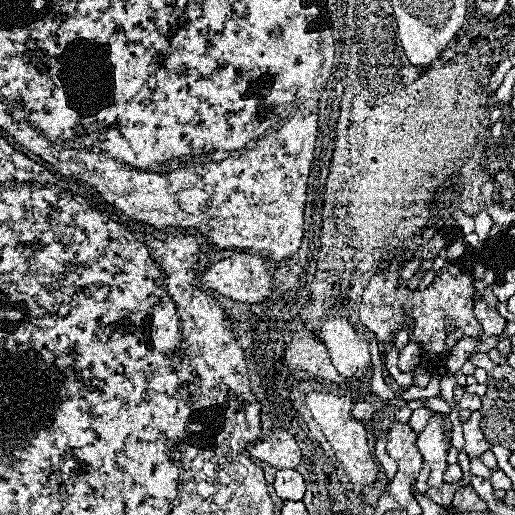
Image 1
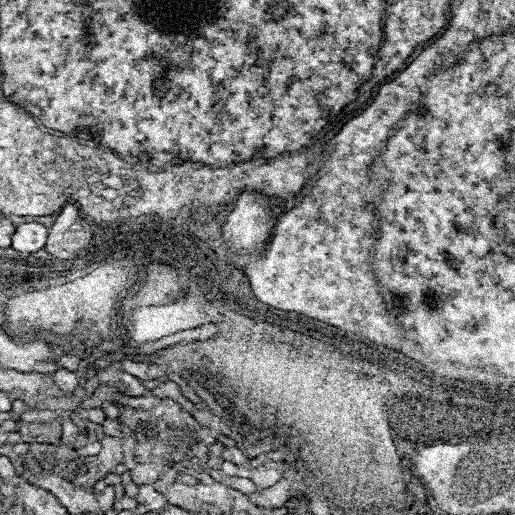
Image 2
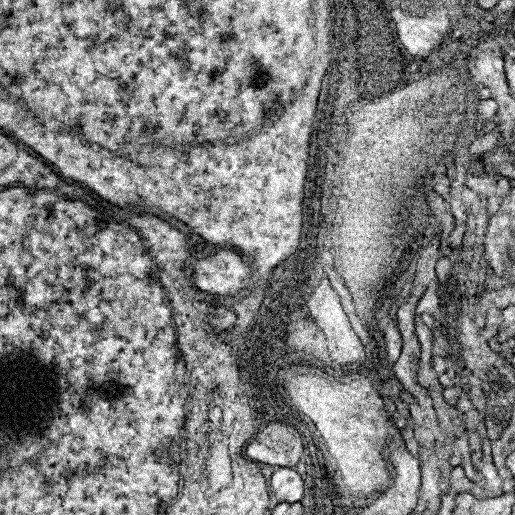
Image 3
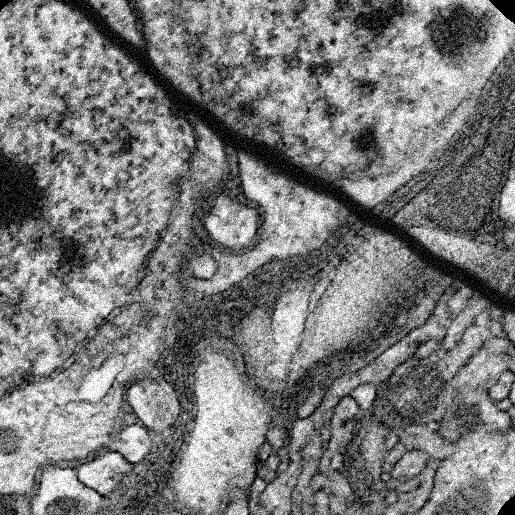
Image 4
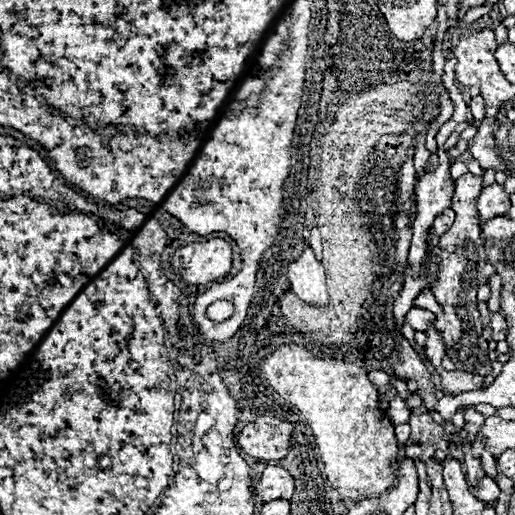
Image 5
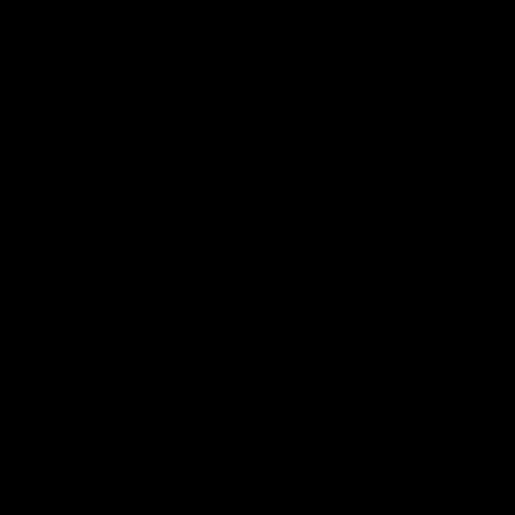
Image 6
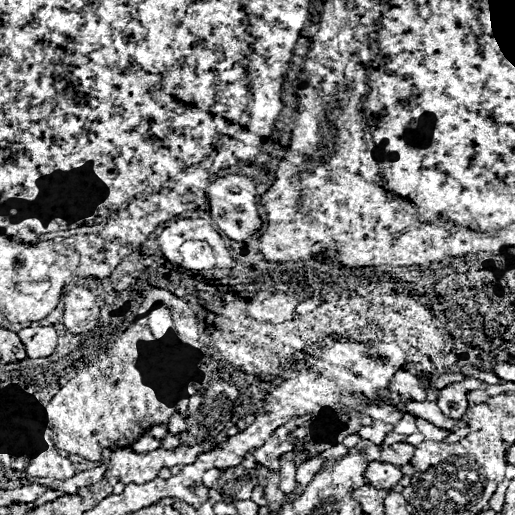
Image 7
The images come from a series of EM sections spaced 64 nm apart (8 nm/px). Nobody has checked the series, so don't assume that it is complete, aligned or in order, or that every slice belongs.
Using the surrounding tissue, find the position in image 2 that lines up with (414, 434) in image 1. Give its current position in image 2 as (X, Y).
(51, 371)

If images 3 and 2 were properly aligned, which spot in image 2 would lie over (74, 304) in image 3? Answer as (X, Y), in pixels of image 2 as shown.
(253, 68)

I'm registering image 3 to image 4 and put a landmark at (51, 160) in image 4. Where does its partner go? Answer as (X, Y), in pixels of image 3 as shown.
(39, 338)

